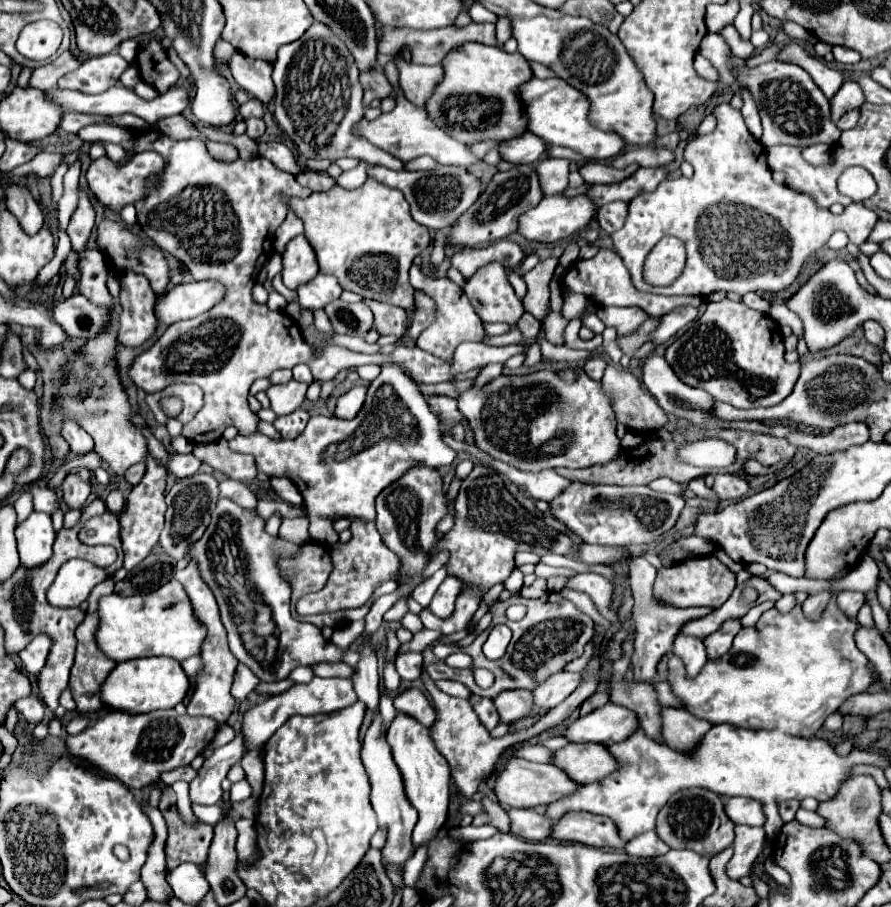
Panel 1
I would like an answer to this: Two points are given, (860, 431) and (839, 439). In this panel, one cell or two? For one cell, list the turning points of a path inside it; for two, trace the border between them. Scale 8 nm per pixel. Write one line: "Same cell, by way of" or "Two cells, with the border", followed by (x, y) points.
Same cell, by way of (863, 437)

